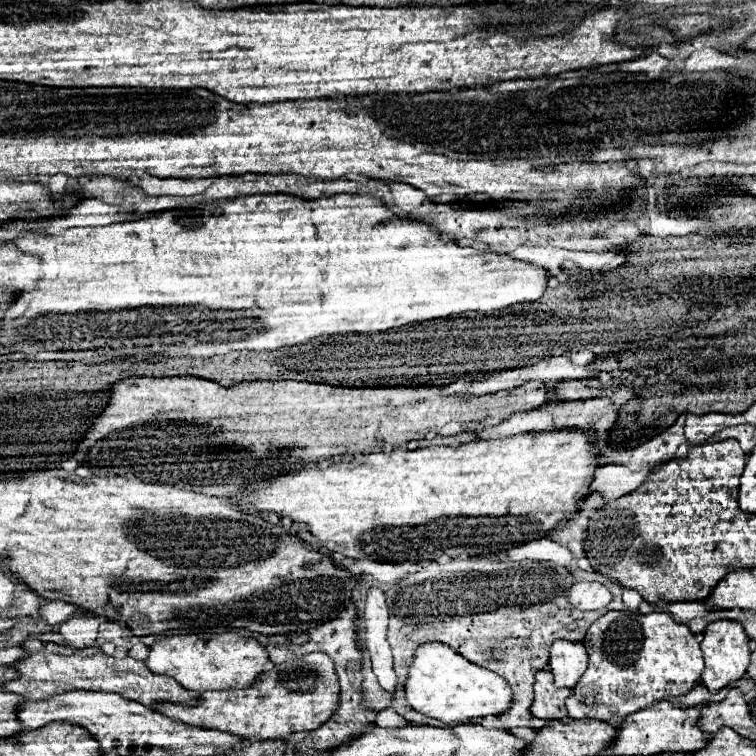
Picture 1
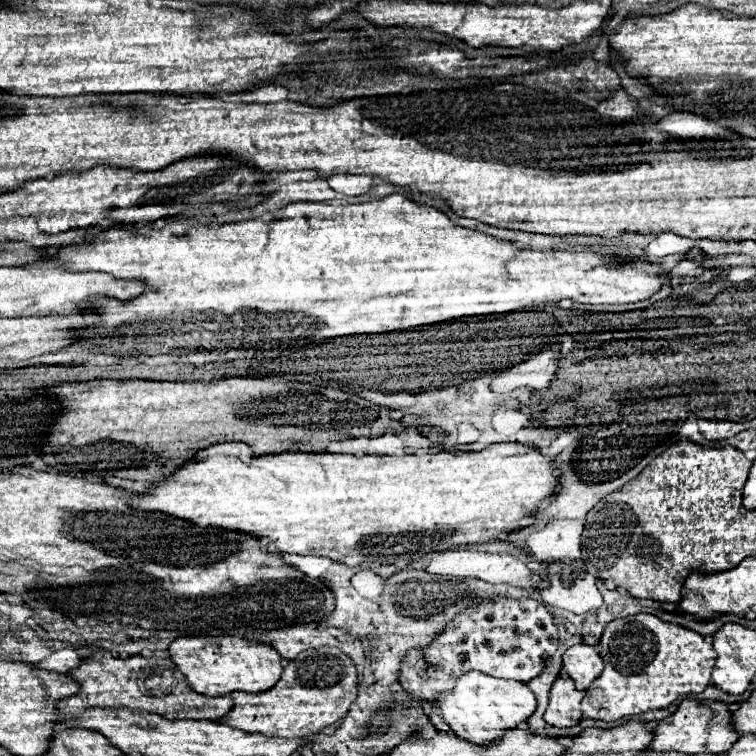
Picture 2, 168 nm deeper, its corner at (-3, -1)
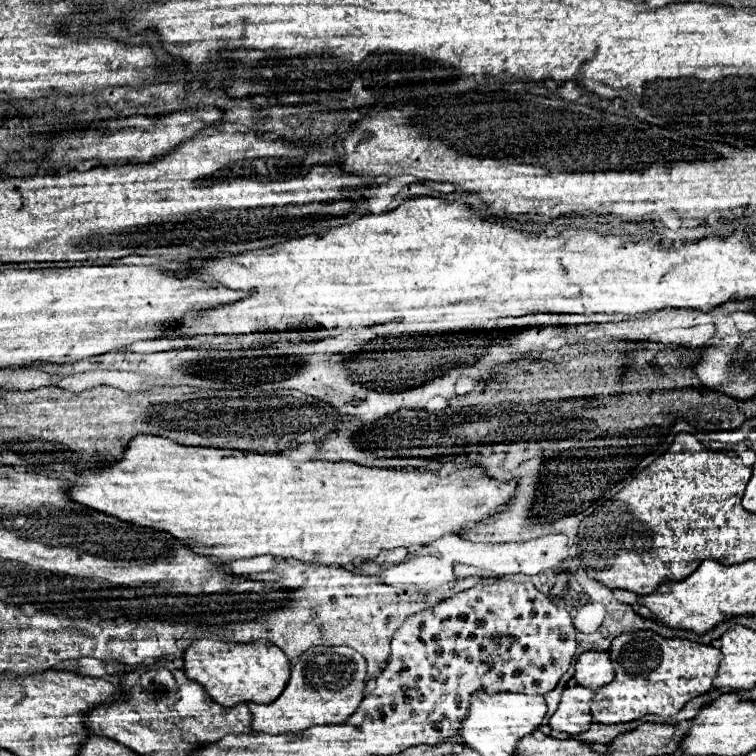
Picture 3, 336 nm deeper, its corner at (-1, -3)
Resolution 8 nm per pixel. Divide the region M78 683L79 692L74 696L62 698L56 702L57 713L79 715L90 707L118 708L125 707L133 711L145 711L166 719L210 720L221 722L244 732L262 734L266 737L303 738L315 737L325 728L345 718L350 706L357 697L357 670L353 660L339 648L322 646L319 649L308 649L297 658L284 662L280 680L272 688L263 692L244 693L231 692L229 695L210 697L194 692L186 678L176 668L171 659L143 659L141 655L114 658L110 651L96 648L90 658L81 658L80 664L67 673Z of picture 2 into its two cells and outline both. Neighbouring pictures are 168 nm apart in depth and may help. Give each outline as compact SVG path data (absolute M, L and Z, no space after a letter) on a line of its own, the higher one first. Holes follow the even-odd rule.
M325 645L308 649L294 660L284 662L280 680L272 688L257 693L231 692L233 705L226 717L217 722L266 737L306 740L345 718L356 700L357 685L353 660L339 648Z
M96 648L90 658L81 658L80 664L67 675L78 683L79 692L56 702L59 714L79 715L90 707L125 707L164 716L166 719L218 721L226 717L233 705L229 695L210 697L194 692L169 658L143 659L141 655L114 658L110 651Z

